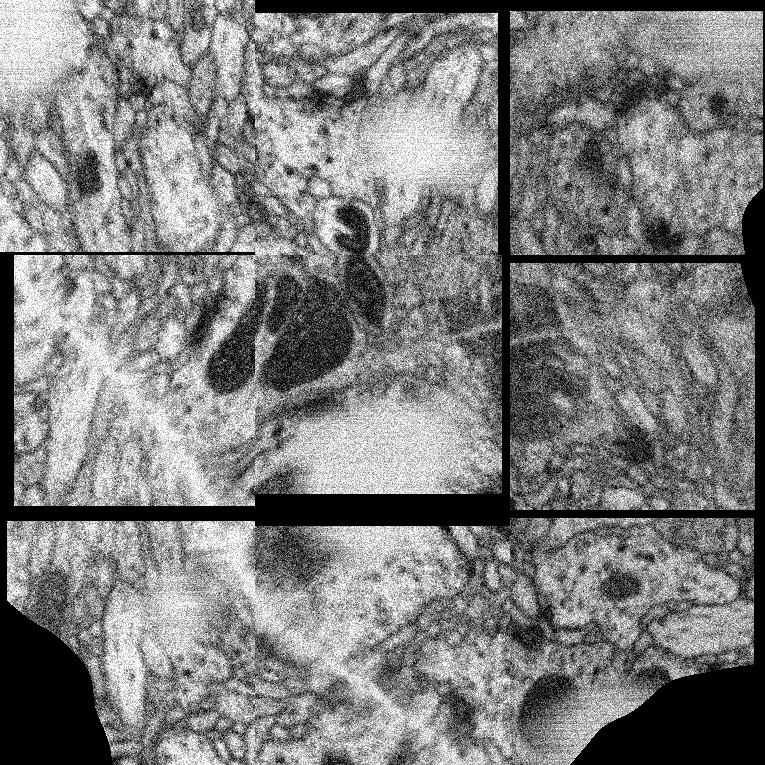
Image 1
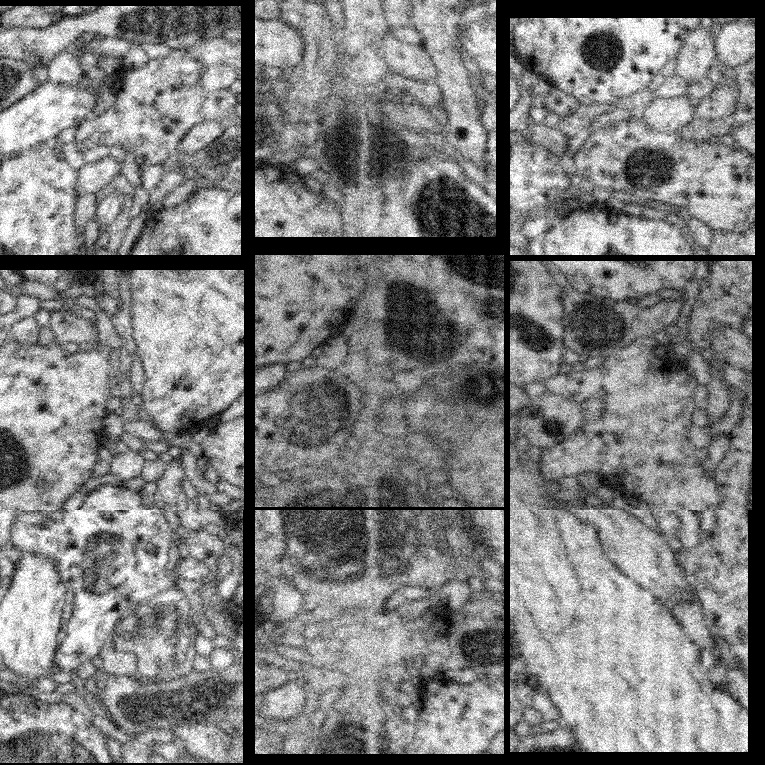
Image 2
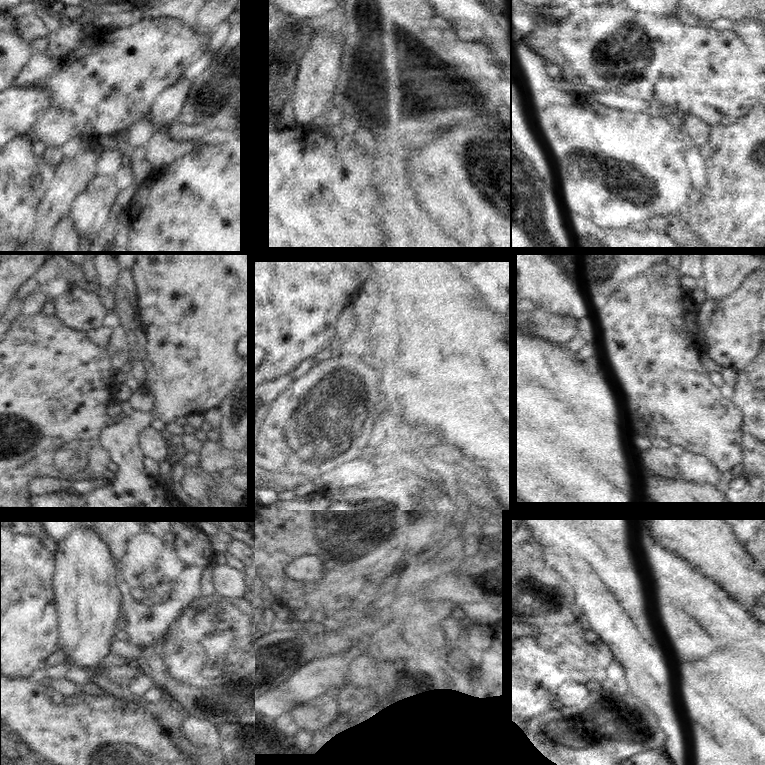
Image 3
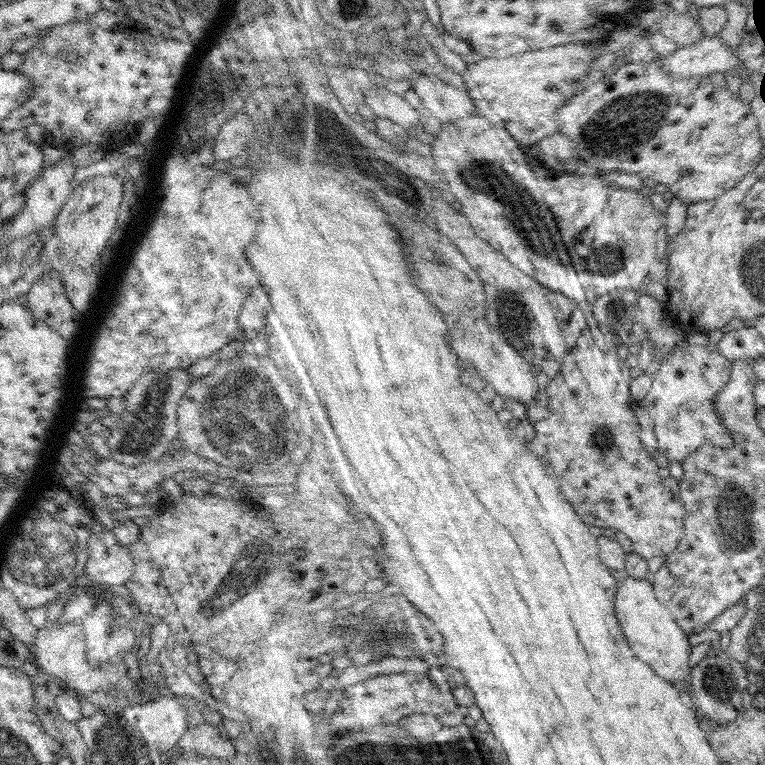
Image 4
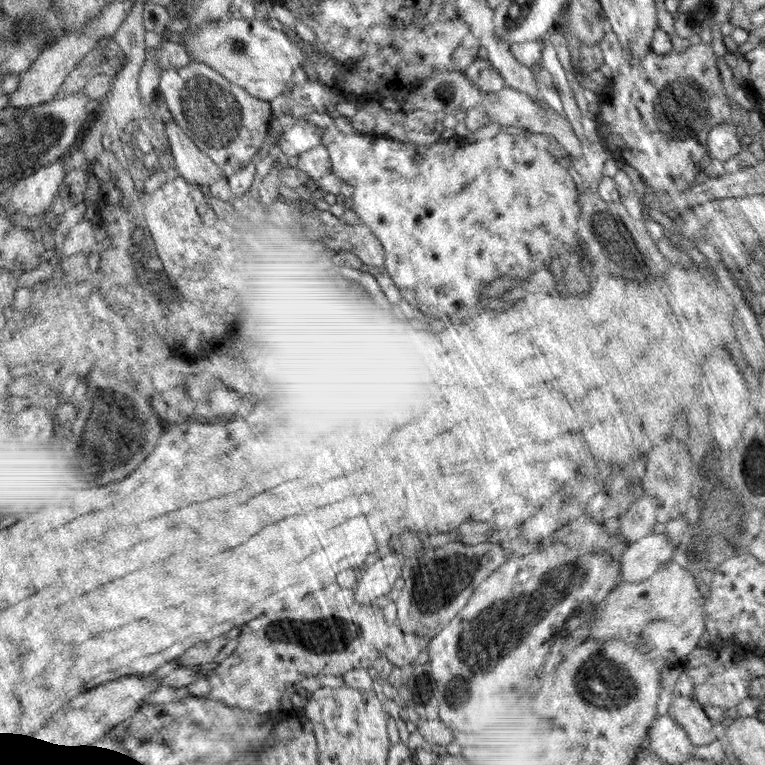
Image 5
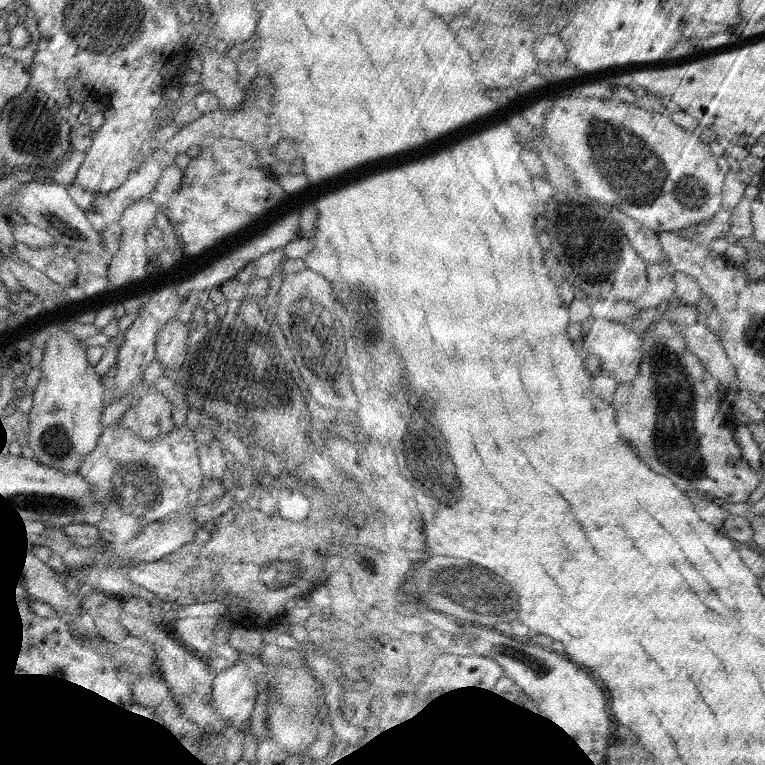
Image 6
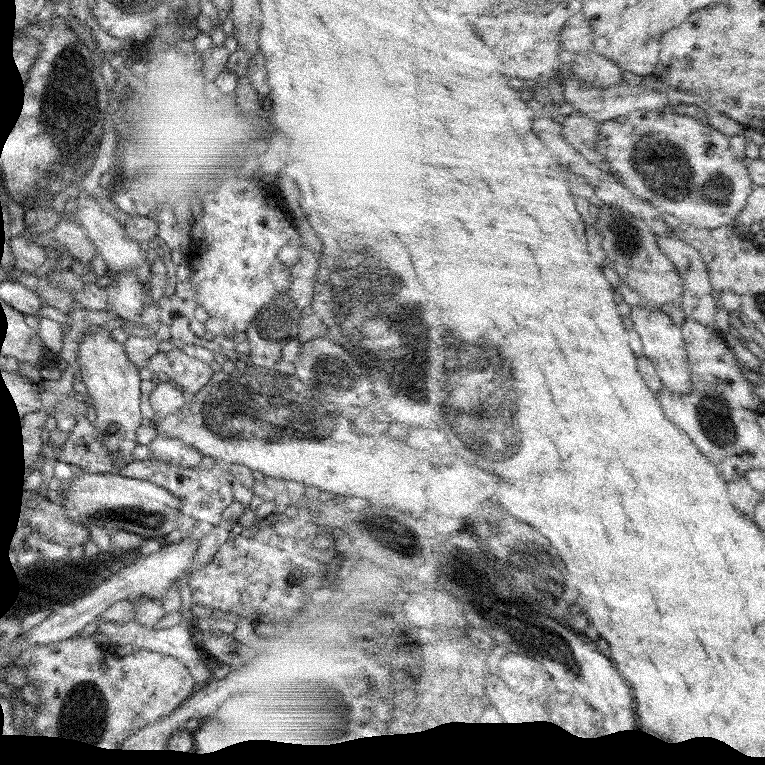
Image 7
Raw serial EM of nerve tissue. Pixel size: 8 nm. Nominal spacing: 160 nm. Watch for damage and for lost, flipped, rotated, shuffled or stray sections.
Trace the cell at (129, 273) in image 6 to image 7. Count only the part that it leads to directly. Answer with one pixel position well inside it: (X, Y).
(126, 297)

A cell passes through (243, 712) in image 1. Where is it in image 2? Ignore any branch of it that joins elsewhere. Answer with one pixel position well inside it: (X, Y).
(91, 178)

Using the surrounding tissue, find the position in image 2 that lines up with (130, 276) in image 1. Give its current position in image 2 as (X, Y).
(562, 169)

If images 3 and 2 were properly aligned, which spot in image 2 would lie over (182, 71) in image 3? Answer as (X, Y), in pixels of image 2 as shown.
(201, 116)

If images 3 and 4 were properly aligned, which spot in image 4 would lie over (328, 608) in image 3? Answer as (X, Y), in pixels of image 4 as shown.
(213, 630)

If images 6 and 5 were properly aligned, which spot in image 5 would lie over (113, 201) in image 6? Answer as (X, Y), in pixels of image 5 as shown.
(521, 84)

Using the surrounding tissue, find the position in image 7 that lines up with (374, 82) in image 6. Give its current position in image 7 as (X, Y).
(379, 73)

